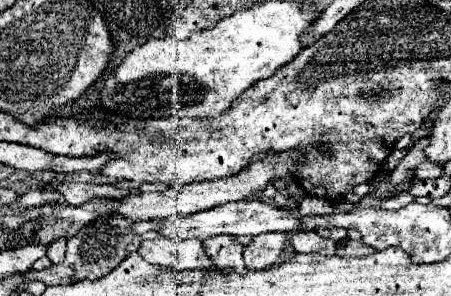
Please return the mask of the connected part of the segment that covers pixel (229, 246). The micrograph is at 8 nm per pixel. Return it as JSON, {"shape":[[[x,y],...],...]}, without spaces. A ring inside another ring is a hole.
{"shape":[[[217,235],[217,237],[205,239],[203,247],[207,257],[213,261],[213,269],[205,269],[205,271],[219,271],[219,273],[235,271],[239,275],[247,273],[247,267],[243,263],[243,247],[235,243],[233,237]]]}

